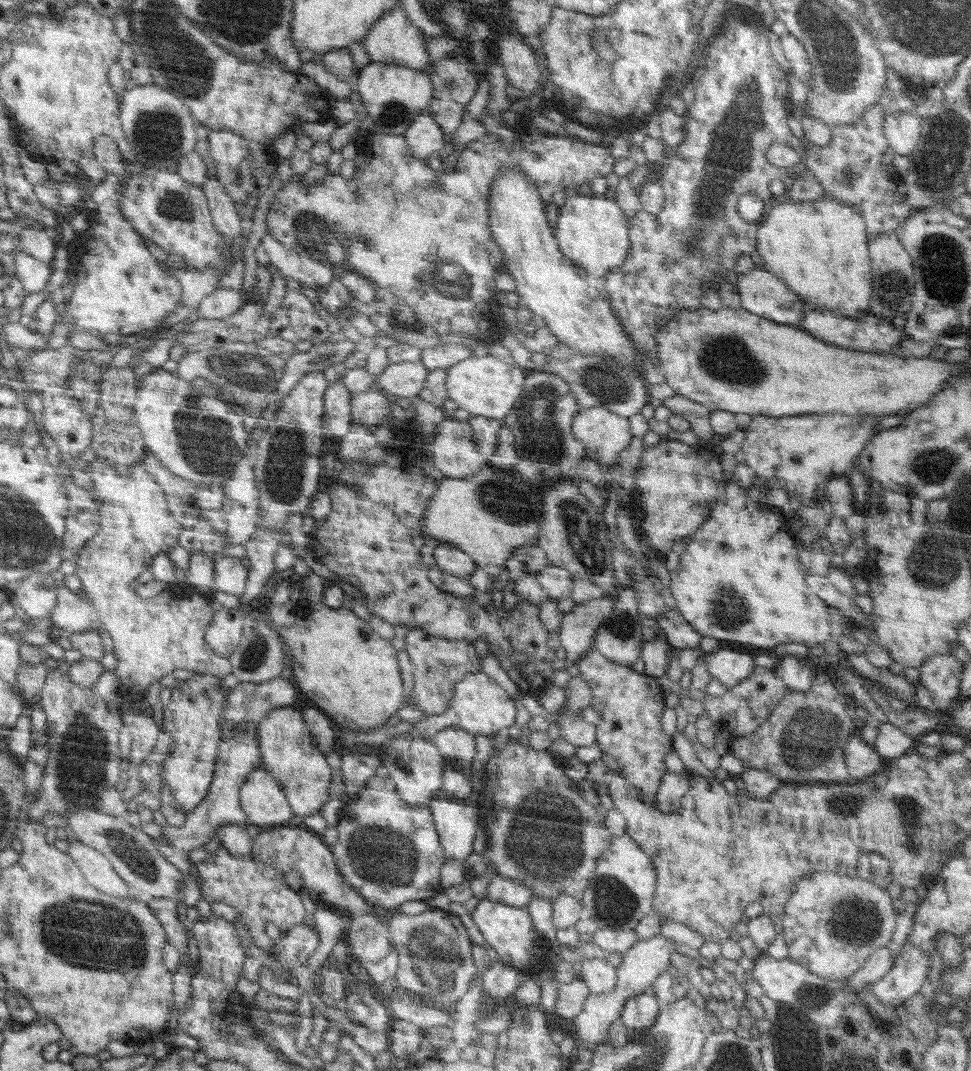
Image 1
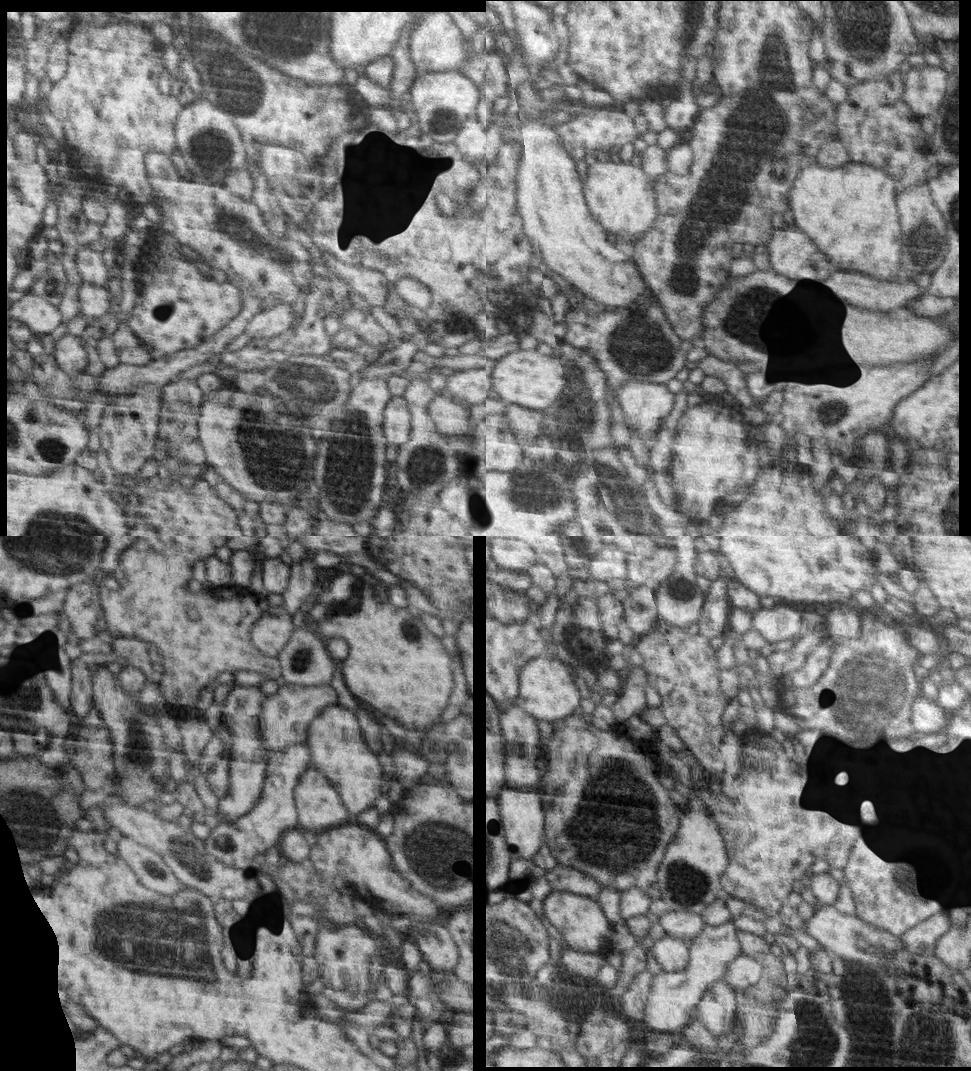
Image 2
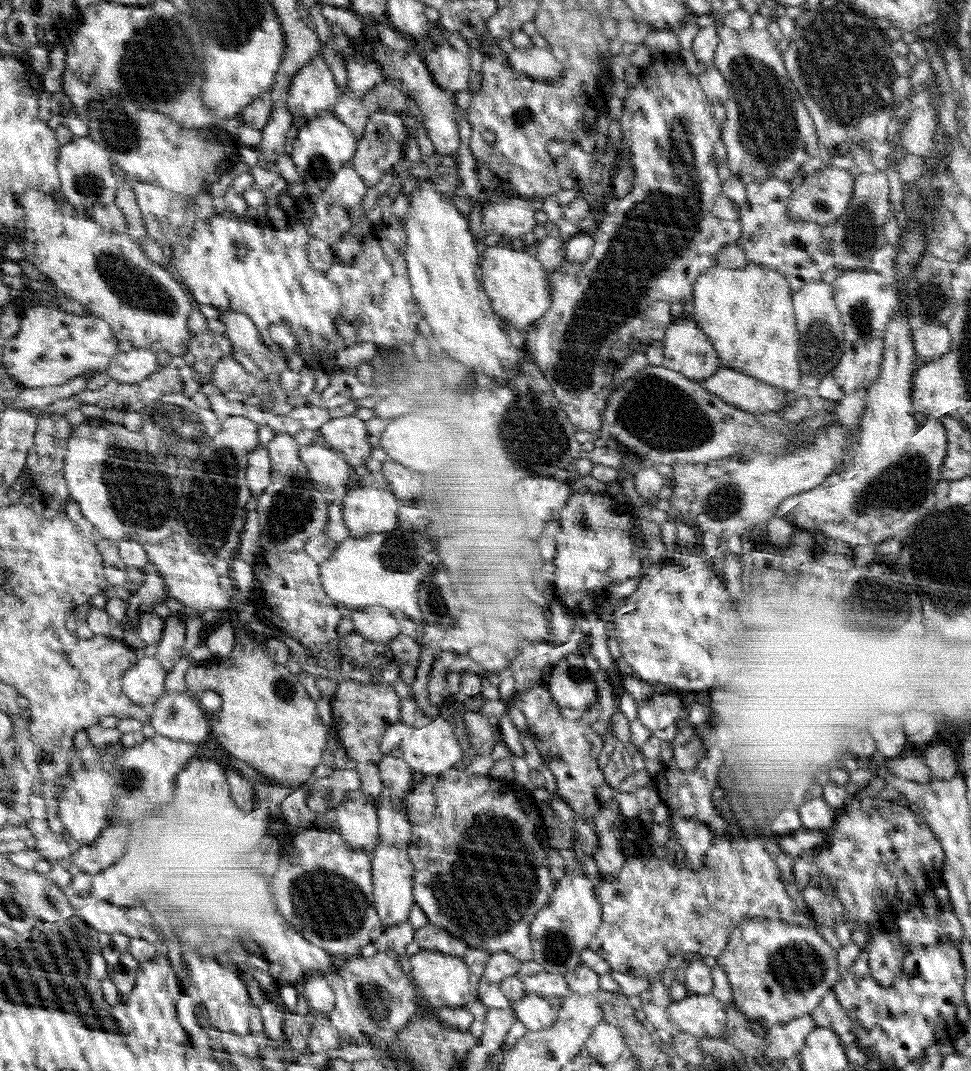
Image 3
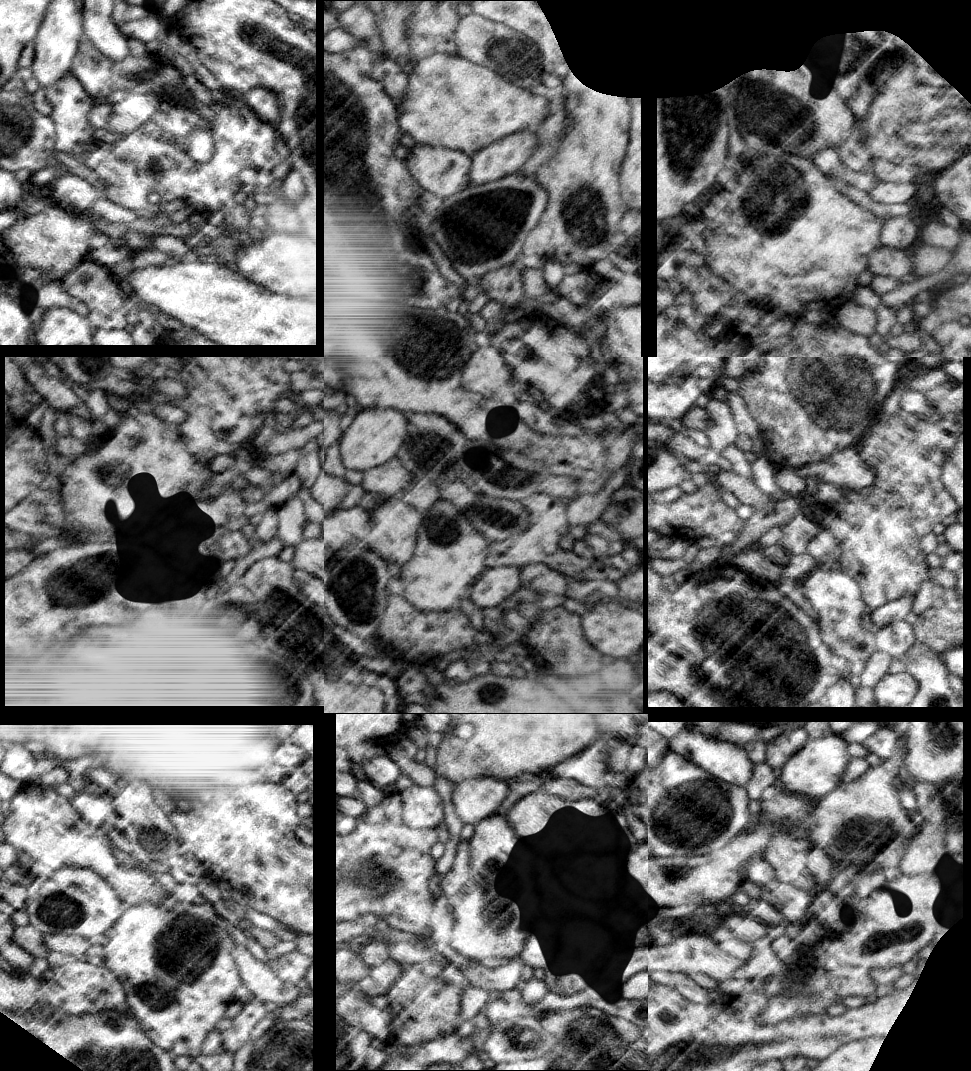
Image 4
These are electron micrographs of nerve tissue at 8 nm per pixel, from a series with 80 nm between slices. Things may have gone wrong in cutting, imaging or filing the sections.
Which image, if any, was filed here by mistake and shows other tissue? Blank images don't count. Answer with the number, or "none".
none

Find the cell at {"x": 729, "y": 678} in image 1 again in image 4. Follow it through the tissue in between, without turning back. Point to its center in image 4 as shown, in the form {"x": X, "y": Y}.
{"x": 722, "y": 431}

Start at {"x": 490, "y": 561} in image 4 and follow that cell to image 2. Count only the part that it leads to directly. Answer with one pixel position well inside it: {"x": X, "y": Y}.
{"x": 610, "y": 563}

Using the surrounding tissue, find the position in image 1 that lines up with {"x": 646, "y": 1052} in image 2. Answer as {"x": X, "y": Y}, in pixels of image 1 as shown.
{"x": 569, "y": 1069}

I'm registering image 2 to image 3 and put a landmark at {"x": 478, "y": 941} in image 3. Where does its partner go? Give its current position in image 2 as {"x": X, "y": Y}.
{"x": 608, "y": 884}

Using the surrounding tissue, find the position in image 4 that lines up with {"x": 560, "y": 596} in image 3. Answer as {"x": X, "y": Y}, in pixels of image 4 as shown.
{"x": 573, "y": 414}

